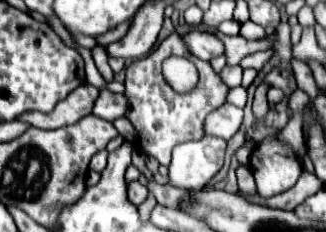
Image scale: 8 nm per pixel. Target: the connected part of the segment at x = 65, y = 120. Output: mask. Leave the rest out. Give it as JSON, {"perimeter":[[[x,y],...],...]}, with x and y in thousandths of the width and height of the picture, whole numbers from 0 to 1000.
{"perimeter":[[[258,358],[239,384],[227,384],[202,427],[178,435],[178,453],[153,478],[153,487],[67,487],[49,522],[86,530],[92,547],[117,547],[117,556],[184,556],[202,539],[221,539],[227,522],[276,496],[282,453],[301,418],[301,384]]]}

